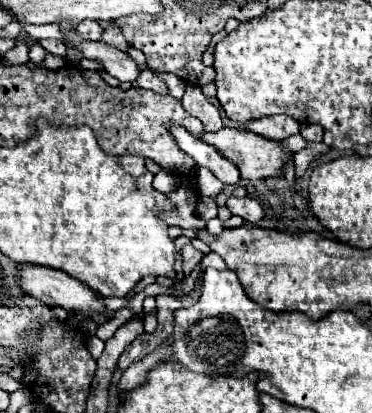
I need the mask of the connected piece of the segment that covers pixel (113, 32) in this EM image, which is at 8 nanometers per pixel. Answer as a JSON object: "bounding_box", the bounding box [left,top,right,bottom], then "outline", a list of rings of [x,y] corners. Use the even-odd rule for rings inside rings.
{"bounding_box":[100,22,130,52],"outline":[[[110,22],[110,24],[108,24],[108,28],[104,30],[104,34],[102,34],[102,38],[100,38],[100,40],[102,40],[102,42],[106,42],[106,44],[110,44],[110,46],[120,48],[122,52],[126,52],[126,50],[130,48],[130,44],[126,42],[126,38],[124,38],[124,34],[122,34],[120,26],[118,26],[118,24],[114,24],[114,22]]]}

